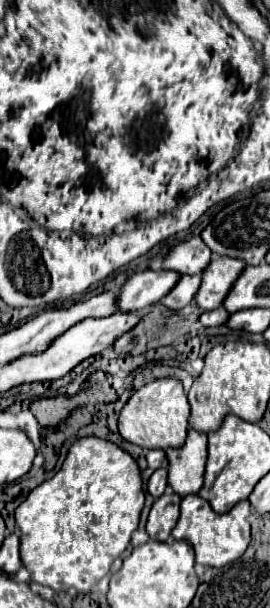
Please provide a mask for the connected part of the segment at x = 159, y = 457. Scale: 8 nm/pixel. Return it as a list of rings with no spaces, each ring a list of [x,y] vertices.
[[[153,449],[153,451],[147,451],[147,463],[149,463],[149,469],[159,469],[165,465],[165,451],[163,449]]]

